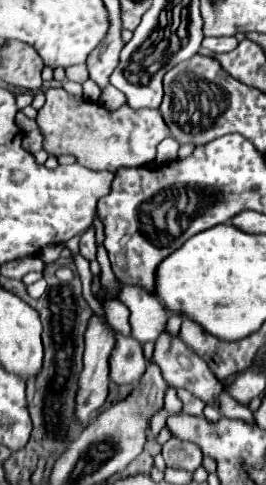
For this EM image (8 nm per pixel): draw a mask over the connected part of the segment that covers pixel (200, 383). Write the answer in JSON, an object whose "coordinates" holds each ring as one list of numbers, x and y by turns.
{"coordinates":[[162,331,162,335,154,343,154,357,152,357,152,361,160,367,164,379,166,379,166,383,170,387,176,387,176,389,182,387,182,389,190,391,192,395,196,395,198,399,202,399,204,403,216,405,214,399,222,393,220,381,210,371,210,367,206,365,206,361,202,357,198,357,180,337,170,337,166,331]]}

